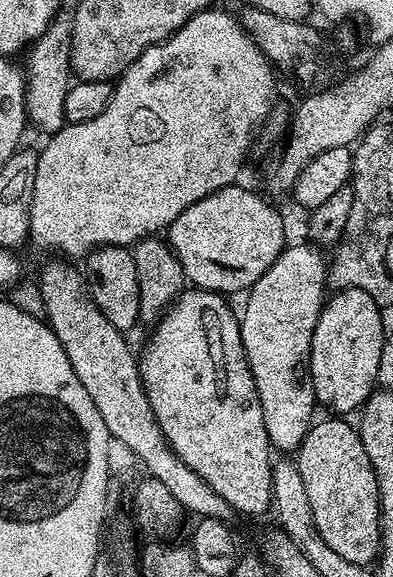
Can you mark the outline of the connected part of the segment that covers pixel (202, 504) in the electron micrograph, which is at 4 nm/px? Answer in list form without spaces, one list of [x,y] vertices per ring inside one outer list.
[[[58,260],[48,261],[36,277],[38,288],[44,294],[45,320],[56,338],[60,338],[60,346],[64,346],[64,354],[68,354],[76,378],[80,378],[84,390],[88,390],[88,398],[92,398],[96,410],[100,410],[111,441],[118,443],[119,440],[146,467],[148,475],[159,480],[168,489],[168,494],[180,502],[183,513],[190,515],[191,512],[194,518],[207,516],[229,521],[235,515],[234,508],[228,506],[196,470],[189,468],[164,438],[138,373],[136,352],[130,349],[127,337],[104,318],[104,310],[96,306],[85,275],[70,265],[73,263]]]

